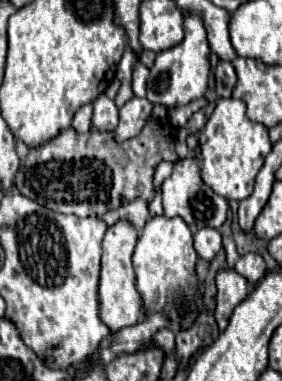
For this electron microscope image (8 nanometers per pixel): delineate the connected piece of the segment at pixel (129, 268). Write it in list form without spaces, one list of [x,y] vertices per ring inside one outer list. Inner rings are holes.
[[[117,220],[113,226],[107,228],[105,238],[103,238],[103,258],[101,258],[101,282],[99,282],[99,300],[101,300],[101,320],[111,328],[121,328],[121,324],[133,324],[133,320],[141,320],[141,312],[143,312],[143,300],[141,294],[137,292],[135,286],[135,272],[133,272],[133,264],[131,264],[131,256],[133,256],[133,248],[137,242],[137,230],[129,220]]]

